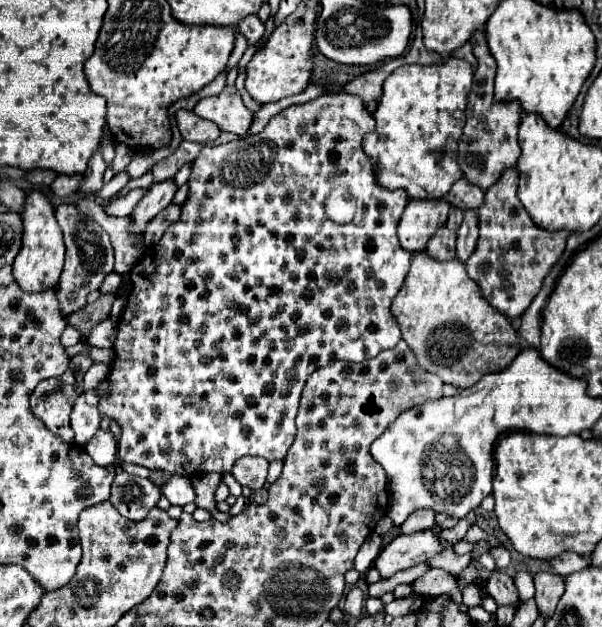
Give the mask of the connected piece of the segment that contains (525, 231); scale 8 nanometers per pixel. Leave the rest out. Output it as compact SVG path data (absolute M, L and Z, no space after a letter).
M507 170L501 180L491 186L485 194L485 204L477 210L479 214L479 242L475 248L475 254L471 254L471 258L465 262L467 264L467 274L471 280L477 282L483 298L501 314L505 314L509 320L515 320L519 316L525 314L527 306L533 302L535 294L539 294L543 278L551 272L551 268L557 264L557 260L561 258L563 250L565 250L565 242L569 232L559 230L559 232L547 232L537 228L529 214L525 212L525 208L521 206L519 198L517 198L517 182L519 182L519 174L517 170Z

